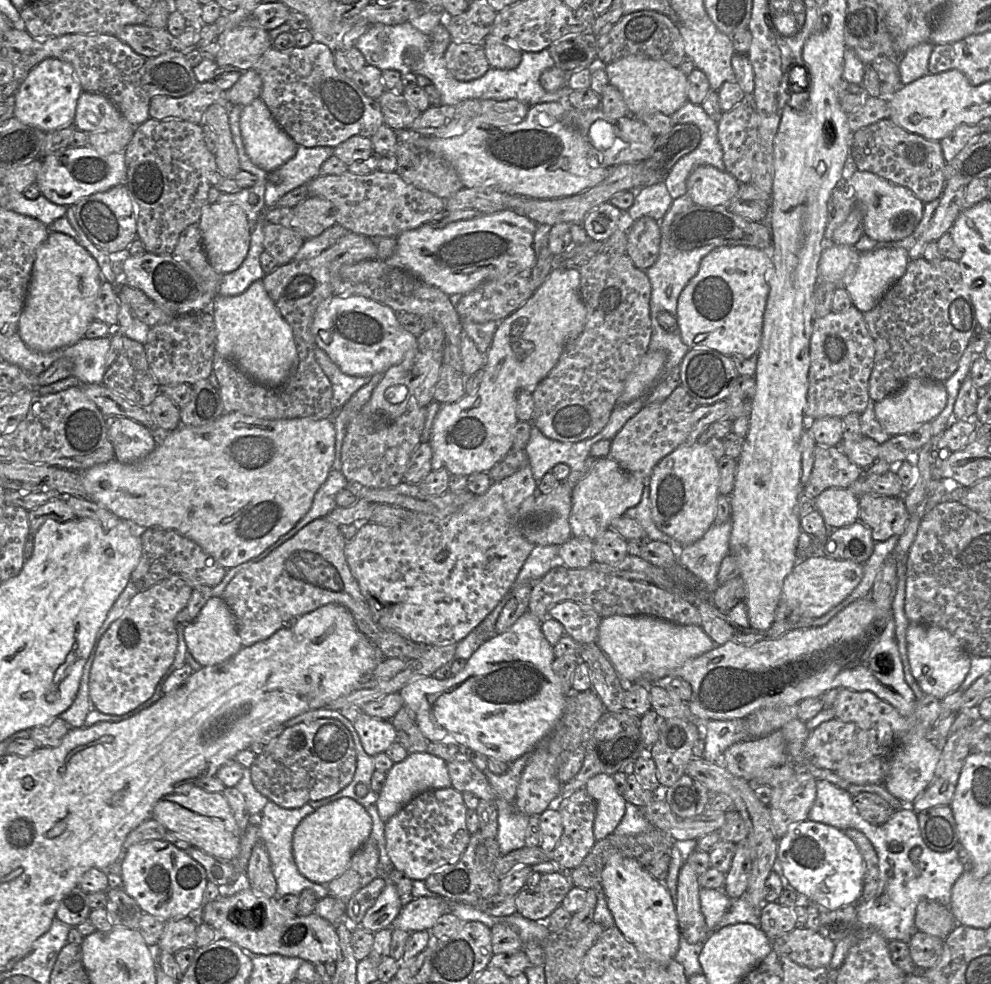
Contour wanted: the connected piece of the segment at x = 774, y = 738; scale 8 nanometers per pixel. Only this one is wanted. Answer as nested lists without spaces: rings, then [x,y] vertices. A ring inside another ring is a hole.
[[[777,730],[765,738],[731,745],[718,764],[732,775],[750,782],[763,770],[787,762],[786,740],[782,731]]]

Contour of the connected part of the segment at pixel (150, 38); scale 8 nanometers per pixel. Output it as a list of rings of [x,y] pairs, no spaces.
[[[132,24],[122,27],[115,36],[146,58],[157,57],[176,48],[176,38],[165,29]]]

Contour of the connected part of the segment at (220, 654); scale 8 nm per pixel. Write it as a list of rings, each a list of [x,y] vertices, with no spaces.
[[[211,597],[198,616],[185,624],[184,634],[188,651],[203,667],[229,660],[243,647],[238,634],[236,618],[221,597]]]

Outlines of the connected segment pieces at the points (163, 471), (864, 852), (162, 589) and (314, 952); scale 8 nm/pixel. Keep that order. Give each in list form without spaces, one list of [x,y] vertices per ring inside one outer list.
[[[224,413],[216,421],[200,426],[180,426],[168,432],[158,441],[155,449],[144,459],[136,463],[124,464],[116,459],[95,465],[79,472],[86,497],[111,511],[122,520],[129,521],[140,528],[172,529],[195,541],[206,553],[211,555],[226,569],[233,568],[260,555],[280,537],[288,533],[309,511],[314,496],[326,481],[335,459],[336,431],[334,420],[330,418],[300,417],[292,419],[269,420],[244,415],[241,413]]]
[[[846,829],[843,832],[856,844],[865,864],[863,891],[857,903],[868,901],[875,895],[878,887],[879,861],[877,853],[862,832],[855,829]]]
[[[174,575],[160,581],[159,583],[155,584],[154,586],[146,590],[140,590],[136,594],[136,596],[131,600],[130,604],[128,605],[122,616],[119,617],[110,625],[110,627],[102,635],[99,641],[89,676],[89,697],[93,707],[95,707],[97,710],[99,710],[104,714],[123,715],[134,710],[135,708],[137,708],[138,706],[140,706],[141,704],[143,704],[145,701],[147,701],[149,698],[152,697],[161,677],[165,674],[165,672],[168,670],[168,668],[175,659],[177,645],[178,645],[178,633],[177,633],[178,627],[176,622],[176,616],[181,610],[187,607],[187,604],[192,596],[192,591],[193,588],[189,586],[183,578]]]
[[[251,888],[239,891],[229,896],[204,903],[199,910],[199,920],[211,926],[219,937],[232,941],[242,950],[248,950],[255,955],[280,954],[286,957],[297,957],[310,963],[336,962],[340,956],[339,939],[335,927],[329,921],[312,913],[299,916],[282,907],[276,898],[266,898],[256,894]]]

